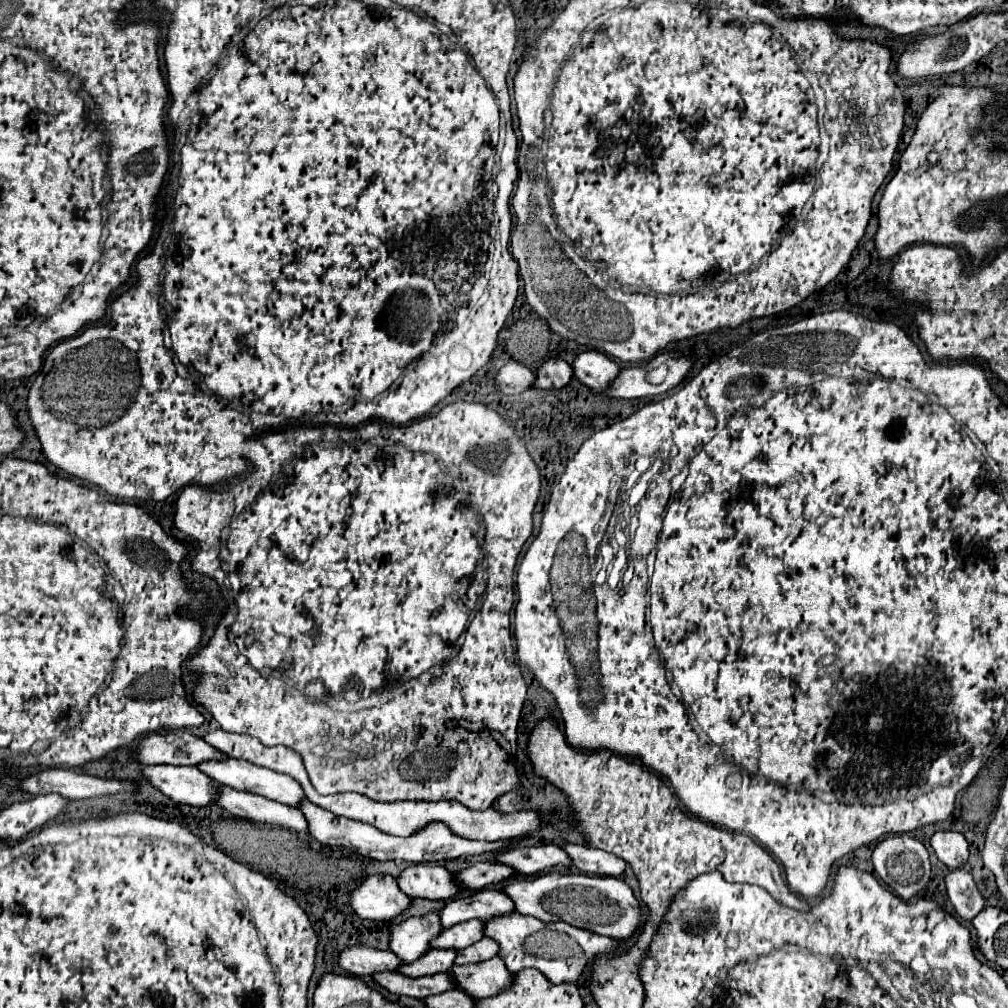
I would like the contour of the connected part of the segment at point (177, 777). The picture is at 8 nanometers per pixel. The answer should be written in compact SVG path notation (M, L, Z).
M151 765L141 769L143 777L159 789L163 795L175 803L203 807L211 803L211 791L215 783L201 775L197 767L171 767L171 765Z

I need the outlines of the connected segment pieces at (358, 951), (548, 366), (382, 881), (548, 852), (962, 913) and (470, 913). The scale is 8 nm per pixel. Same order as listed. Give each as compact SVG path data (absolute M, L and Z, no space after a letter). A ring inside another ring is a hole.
M365 945L345 947L339 955L339 965L353 975L373 975L379 971L395 971L401 961L391 951L379 951Z
M547 359L537 371L531 387L535 389L561 389L571 381L571 365L563 359Z
M391 875L365 877L363 883L353 887L349 899L353 911L369 921L389 921L403 913L411 903L411 899L395 887L395 877Z
M537 845L537 847L513 847L501 851L495 857L495 863L503 863L513 867L517 873L523 875L537 875L553 867L569 867L571 861L567 859L565 851L559 851L557 845Z
M953 869L945 875L945 887L947 887L947 897L955 907L955 913L961 919L971 921L985 905L971 873L965 869Z
M483 889L473 895L451 899L441 911L441 927L453 927L455 923L463 923L469 919L491 919L491 915L505 915L513 911L511 899L497 889Z

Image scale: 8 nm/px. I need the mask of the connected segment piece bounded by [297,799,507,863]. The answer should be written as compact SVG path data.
M301 799L299 807L297 807L309 825L309 835L313 839L317 839L321 845L339 845L339 847L347 847L359 855L371 857L371 859L379 859L379 861L407 861L407 863L437 863L437 861L445 861L445 859L455 859L455 857L463 857L463 855L479 855L479 853L487 853L487 851L499 851L507 845L507 841L495 841L495 843L487 843L487 841L469 841L469 839L459 839L455 835L451 835L451 831L447 831L447 827L443 827L441 823L431 823L431 827L419 831L419 835L411 835L407 839L399 839L399 837L391 837L391 835L383 835L381 831L375 831L375 827L369 827L367 823L359 823L341 815L335 815L331 811L325 811L323 807L313 805L307 799Z

